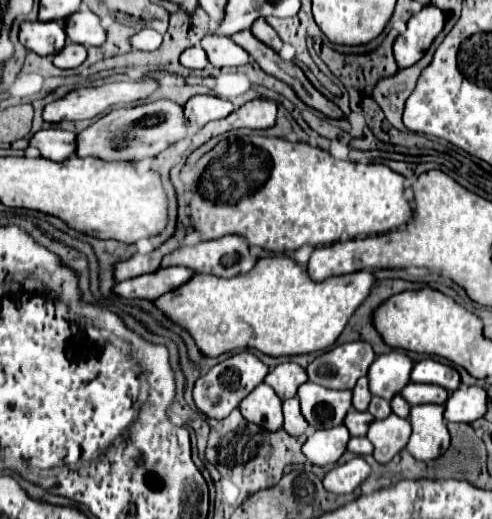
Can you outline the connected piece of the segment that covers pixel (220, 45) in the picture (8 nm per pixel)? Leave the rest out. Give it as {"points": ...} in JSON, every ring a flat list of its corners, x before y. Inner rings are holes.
{"points":[[202,38,202,48,208,54,210,64,224,68,224,66,244,66,248,64,248,54,232,40,232,38]]}

